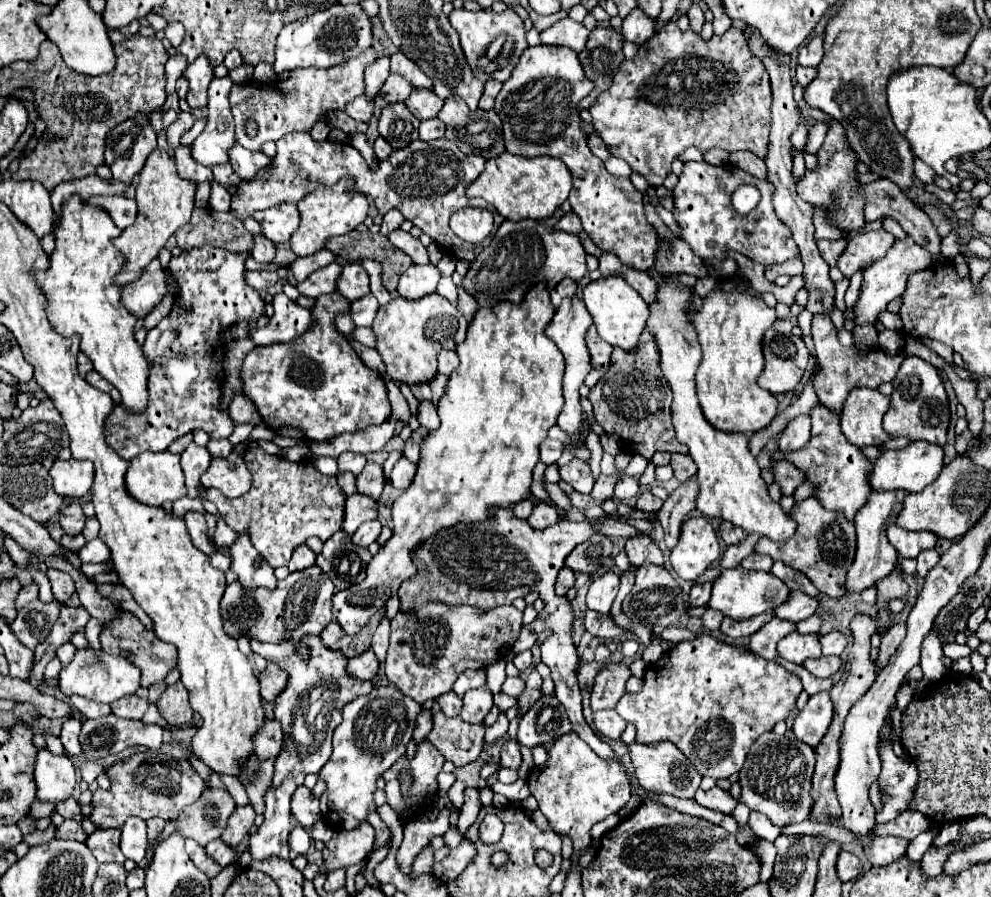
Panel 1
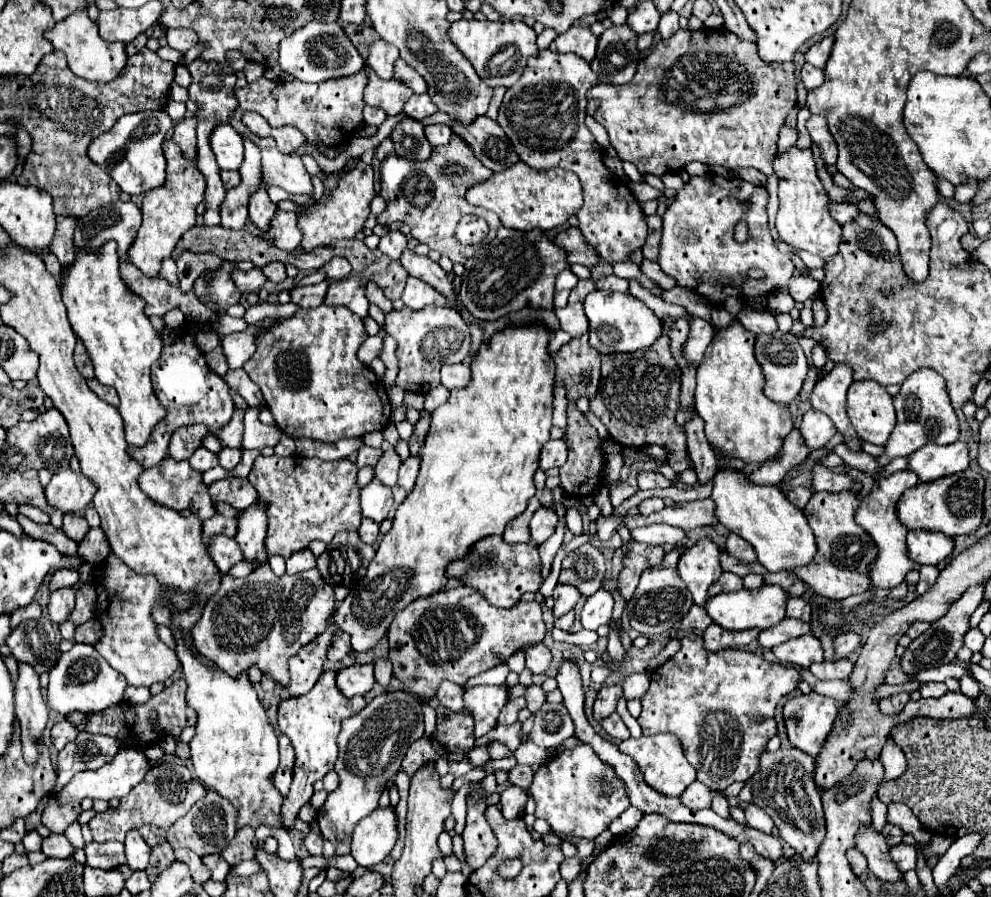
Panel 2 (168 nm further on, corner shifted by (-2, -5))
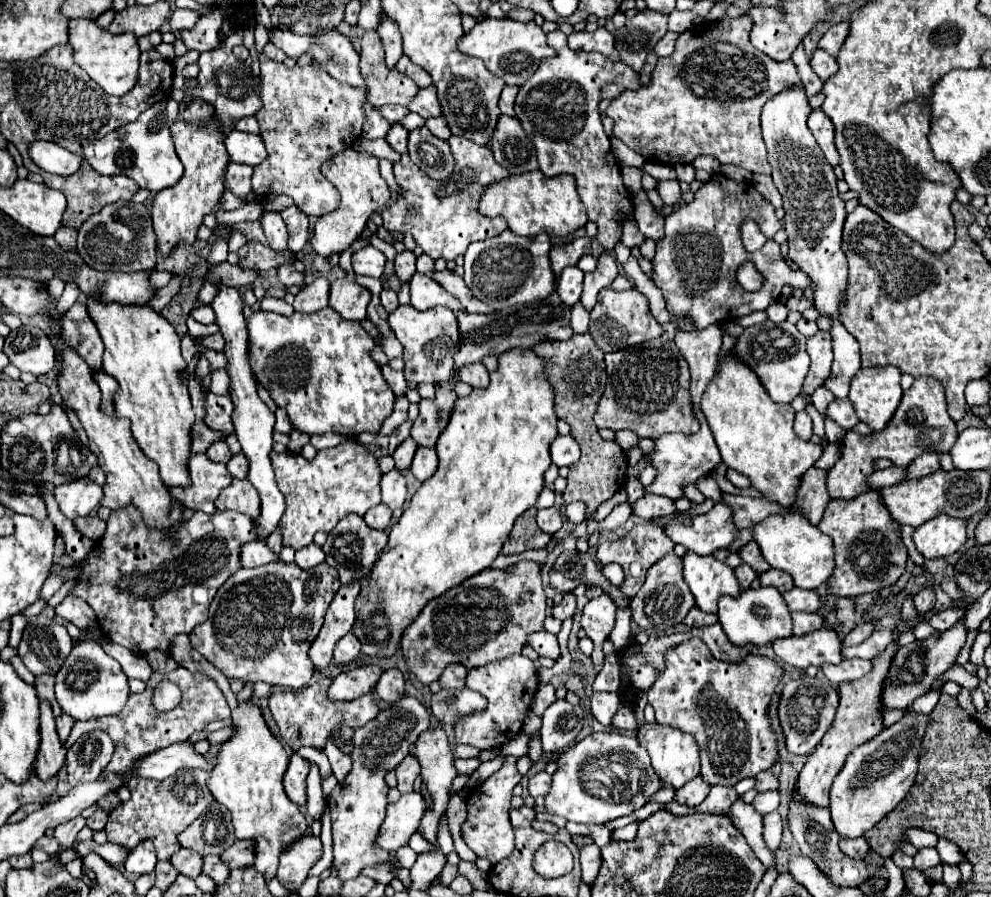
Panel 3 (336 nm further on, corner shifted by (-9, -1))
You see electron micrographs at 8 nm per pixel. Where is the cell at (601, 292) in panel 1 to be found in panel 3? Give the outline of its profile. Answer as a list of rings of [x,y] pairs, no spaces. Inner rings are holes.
[[[602,289],[598,293],[598,303],[590,313],[590,335],[594,337],[596,345],[604,351],[620,351],[626,345],[638,345],[648,339],[656,339],[662,335],[662,327],[658,321],[652,317],[648,299],[636,291],[612,291],[612,289]]]

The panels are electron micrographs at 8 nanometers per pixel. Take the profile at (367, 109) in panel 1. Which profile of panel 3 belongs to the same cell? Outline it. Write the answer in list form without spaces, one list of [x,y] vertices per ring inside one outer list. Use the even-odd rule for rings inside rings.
[[[384,105],[384,107],[380,107],[380,113],[384,115],[384,119],[386,121],[390,121],[390,123],[398,123],[404,115],[408,115],[410,111],[408,111],[408,107],[394,107],[394,105]]]

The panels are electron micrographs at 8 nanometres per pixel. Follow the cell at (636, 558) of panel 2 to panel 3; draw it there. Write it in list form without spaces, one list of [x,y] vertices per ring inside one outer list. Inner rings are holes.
[[[652,521],[648,523],[638,523],[636,527],[632,527],[628,531],[628,535],[624,535],[622,539],[616,539],[616,541],[606,541],[598,547],[598,553],[596,553],[596,559],[598,563],[606,565],[606,563],[620,563],[622,569],[624,569],[624,583],[622,583],[622,591],[628,595],[628,597],[634,597],[642,583],[644,583],[644,577],[646,577],[646,571],[656,563],[660,561],[666,553],[670,553],[674,547],[674,543],[670,539],[666,539],[666,533],[662,531],[662,527],[654,525]]]

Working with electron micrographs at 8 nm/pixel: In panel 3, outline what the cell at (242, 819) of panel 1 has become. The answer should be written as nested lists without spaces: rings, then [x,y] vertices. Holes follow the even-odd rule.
[[[236,841],[230,849],[222,853],[222,861],[226,861],[228,867],[250,867],[256,857],[254,841]]]

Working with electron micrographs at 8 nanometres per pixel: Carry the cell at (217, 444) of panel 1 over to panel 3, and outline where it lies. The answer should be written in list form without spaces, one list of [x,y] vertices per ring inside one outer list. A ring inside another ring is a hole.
[[[242,453],[238,455],[232,455],[232,459],[226,463],[228,471],[232,477],[238,477],[238,479],[246,479],[246,457]]]

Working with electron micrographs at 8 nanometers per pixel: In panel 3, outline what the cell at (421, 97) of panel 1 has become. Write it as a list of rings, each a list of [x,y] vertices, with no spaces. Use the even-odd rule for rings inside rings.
[[[430,85],[426,89],[420,89],[418,95],[416,95],[416,99],[412,99],[412,103],[408,105],[408,109],[412,113],[418,113],[424,119],[440,117],[442,109],[440,109],[440,103],[438,103],[438,97],[436,97],[436,87]]]

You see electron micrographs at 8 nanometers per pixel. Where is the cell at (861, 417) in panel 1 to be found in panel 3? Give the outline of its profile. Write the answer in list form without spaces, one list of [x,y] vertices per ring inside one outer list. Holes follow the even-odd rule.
[[[896,367],[860,369],[850,385],[848,399],[860,421],[874,431],[882,431],[894,417],[894,411],[902,399],[900,371]]]

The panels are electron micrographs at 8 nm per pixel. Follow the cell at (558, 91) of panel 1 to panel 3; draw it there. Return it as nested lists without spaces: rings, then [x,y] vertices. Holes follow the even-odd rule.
[[[552,31],[548,35],[548,45],[556,49],[556,57],[542,59],[538,71],[520,87],[518,97],[516,97],[516,119],[520,121],[522,129],[532,137],[532,143],[536,147],[538,155],[538,165],[540,171],[546,177],[556,177],[560,173],[570,173],[576,177],[578,183],[578,195],[582,203],[586,205],[588,219],[598,225],[596,239],[604,247],[604,251],[614,251],[614,247],[622,239],[622,229],[628,221],[634,221],[632,213],[632,201],[630,193],[626,191],[620,175],[620,165],[612,157],[610,149],[610,139],[602,129],[600,113],[598,113],[598,103],[600,103],[600,89],[606,83],[624,83],[624,89],[638,89],[640,81],[638,75],[626,67],[624,63],[612,63],[600,53],[586,53],[586,51],[572,51],[566,45],[566,35],[562,31]]]

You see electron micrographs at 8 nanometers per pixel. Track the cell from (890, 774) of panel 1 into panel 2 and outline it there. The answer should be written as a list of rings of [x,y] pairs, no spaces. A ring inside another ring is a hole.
[[[887,823],[885,829],[883,829],[883,835],[885,835],[885,839],[887,839],[887,845],[889,845],[889,847],[895,847],[895,845],[901,845],[901,843],[903,843],[903,835],[905,835],[905,833],[903,833],[899,827]]]

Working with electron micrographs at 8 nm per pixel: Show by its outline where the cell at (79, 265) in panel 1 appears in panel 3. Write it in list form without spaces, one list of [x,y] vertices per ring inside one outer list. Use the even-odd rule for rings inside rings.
[[[90,295],[86,309],[106,347],[102,369],[120,383],[120,391],[114,397],[114,415],[130,419],[138,447],[146,457],[158,463],[164,485],[190,485],[186,459],[190,457],[188,445],[194,411],[188,387],[178,377],[178,371],[186,369],[186,361],[180,355],[178,333],[168,319],[148,305],[104,303],[98,295]]]

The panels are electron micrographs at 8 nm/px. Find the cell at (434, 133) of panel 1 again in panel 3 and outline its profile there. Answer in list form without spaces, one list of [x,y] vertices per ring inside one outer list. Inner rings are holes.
[[[436,117],[436,119],[428,119],[426,121],[426,127],[436,135],[436,137],[440,137],[440,139],[450,139],[450,127],[448,127],[448,123],[446,123],[446,119],[444,117]]]

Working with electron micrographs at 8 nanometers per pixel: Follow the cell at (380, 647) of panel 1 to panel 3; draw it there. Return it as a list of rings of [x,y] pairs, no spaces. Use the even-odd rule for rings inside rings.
[[[392,667],[386,669],[378,681],[378,697],[388,703],[394,703],[398,697],[404,695],[404,675],[400,669]]]

